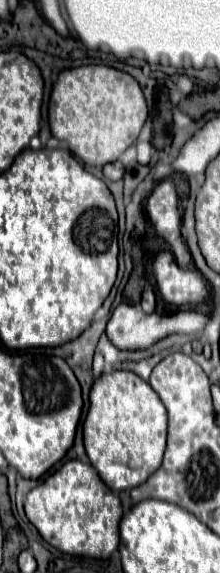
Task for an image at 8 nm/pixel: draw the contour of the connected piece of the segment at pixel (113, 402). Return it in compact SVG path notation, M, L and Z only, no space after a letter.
M113 371L93 383L89 401L83 439L99 477L113 491L125 491L145 483L159 469L167 445L167 411L159 395L135 373Z

